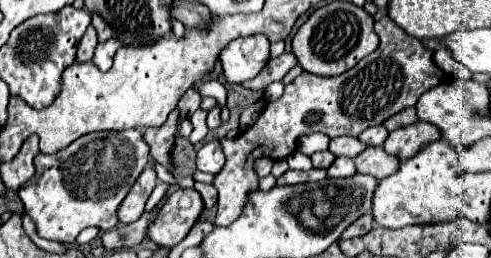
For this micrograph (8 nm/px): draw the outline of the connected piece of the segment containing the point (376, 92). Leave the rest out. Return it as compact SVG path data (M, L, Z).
M388 16L376 22L376 34L380 38L378 50L362 58L354 68L332 78L302 72L294 82L286 84L284 94L278 100L266 102L258 120L236 140L222 138L226 164L214 178L218 190L216 226L228 226L234 222L242 212L248 192L258 188L258 176L254 172L254 162L258 158L266 156L272 160L284 160L296 150L296 140L312 132L322 132L330 138L358 136L366 128L382 124L390 116L414 106L426 90L444 80L444 72L434 64L432 50L428 50L418 38L408 36Z

